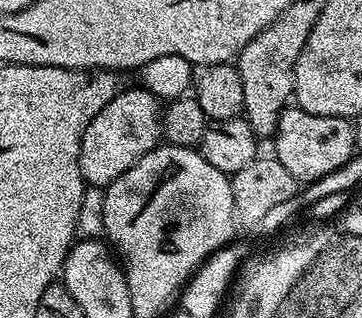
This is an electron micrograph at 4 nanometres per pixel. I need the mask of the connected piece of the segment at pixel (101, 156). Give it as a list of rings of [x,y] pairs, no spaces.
[[[142,88],[120,89],[119,94],[83,129],[79,167],[84,183],[91,188],[106,188],[117,176],[129,172],[141,156],[161,142],[161,102]]]

